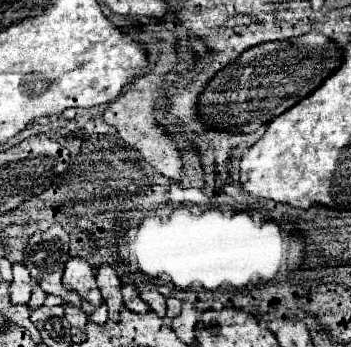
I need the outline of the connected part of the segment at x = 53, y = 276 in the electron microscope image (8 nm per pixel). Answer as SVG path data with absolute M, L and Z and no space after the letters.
M54 223L50 229L38 231L30 237L24 251L24 265L46 293L60 295L62 301L80 305L80 295L72 289L66 289L60 281L64 265L70 257L68 243L70 235L60 223Z

